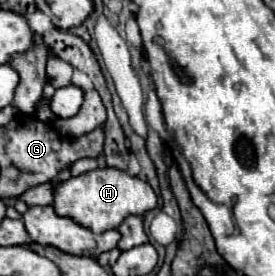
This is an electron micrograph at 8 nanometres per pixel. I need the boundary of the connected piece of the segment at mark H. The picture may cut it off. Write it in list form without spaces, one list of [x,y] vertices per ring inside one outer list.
[[[97,168],[79,176],[71,176],[65,182],[53,184],[53,202],[51,208],[55,214],[71,218],[79,226],[101,234],[111,228],[119,228],[119,224],[129,214],[145,214],[157,206],[157,196],[153,188],[141,178],[133,178],[117,168]]]

